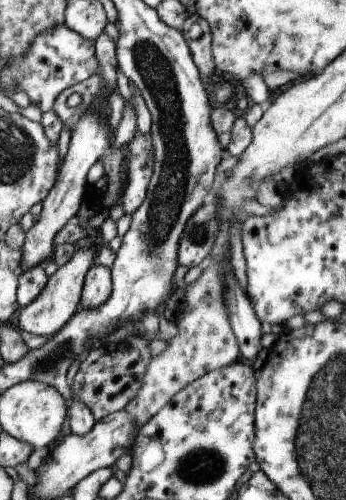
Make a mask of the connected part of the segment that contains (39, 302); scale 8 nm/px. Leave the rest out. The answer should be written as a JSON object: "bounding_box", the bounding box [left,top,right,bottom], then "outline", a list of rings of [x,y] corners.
{"bounding_box":[16,243,97,336],"outline":[[[94,243],[83,250],[76,249],[73,256],[55,272],[48,276],[47,282],[39,296],[27,306],[16,312],[16,329],[18,332],[28,332],[32,335],[50,336],[56,333],[71,318],[79,305],[80,292],[86,271],[91,268],[96,256],[97,245]]]}

